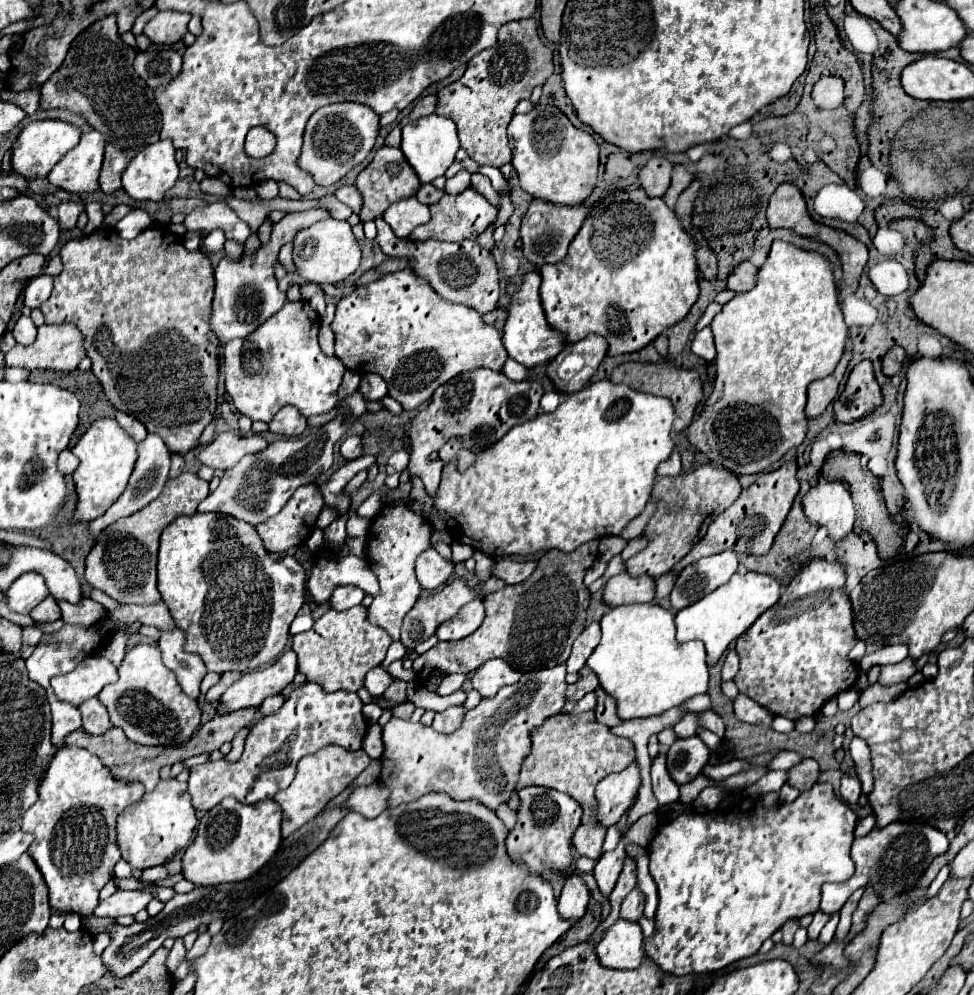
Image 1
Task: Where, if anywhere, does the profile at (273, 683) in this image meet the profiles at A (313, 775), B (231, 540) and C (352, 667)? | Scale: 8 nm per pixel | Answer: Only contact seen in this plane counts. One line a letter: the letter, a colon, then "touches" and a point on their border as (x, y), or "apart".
A: apart
B: touches (251, 669)
C: touches (296, 658)

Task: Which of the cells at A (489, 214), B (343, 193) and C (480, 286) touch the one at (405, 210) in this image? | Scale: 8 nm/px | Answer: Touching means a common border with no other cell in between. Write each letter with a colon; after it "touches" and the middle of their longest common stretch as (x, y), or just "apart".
A: touches (423, 223)
B: apart
C: touches (392, 229)

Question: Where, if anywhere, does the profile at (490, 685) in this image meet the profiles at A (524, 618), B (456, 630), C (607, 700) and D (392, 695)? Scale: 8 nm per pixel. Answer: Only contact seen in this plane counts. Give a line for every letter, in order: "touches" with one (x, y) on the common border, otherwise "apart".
A: touches (502, 659)
B: apart
C: apart
D: apart

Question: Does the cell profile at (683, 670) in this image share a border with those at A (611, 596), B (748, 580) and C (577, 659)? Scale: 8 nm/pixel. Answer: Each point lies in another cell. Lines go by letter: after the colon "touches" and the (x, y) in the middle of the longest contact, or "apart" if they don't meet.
A: touches (631, 603)
B: touches (689, 641)
C: touches (596, 644)

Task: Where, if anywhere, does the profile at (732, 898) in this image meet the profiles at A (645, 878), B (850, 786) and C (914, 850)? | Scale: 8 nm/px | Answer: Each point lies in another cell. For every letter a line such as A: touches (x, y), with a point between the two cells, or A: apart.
A: touches (654, 883)
B: touches (842, 798)
C: touches (843, 881)

